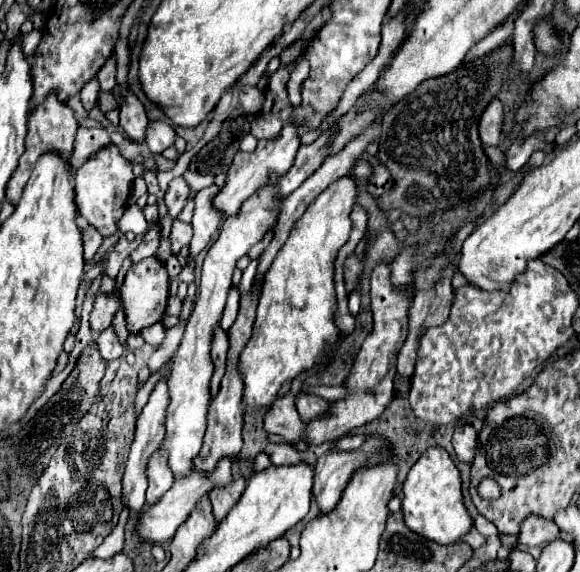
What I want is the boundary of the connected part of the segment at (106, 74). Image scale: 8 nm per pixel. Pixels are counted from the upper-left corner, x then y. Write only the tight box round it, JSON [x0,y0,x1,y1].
[96,54,116,92]

